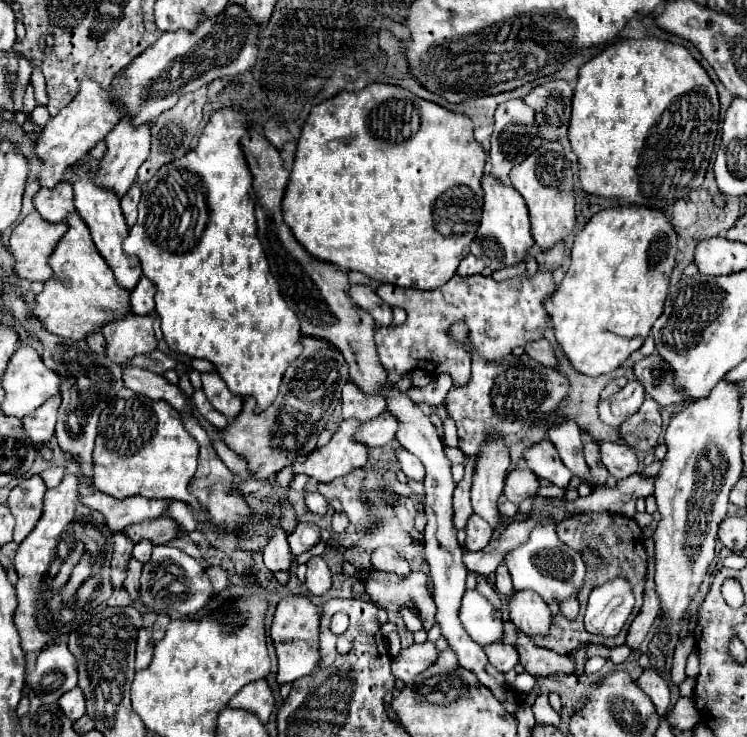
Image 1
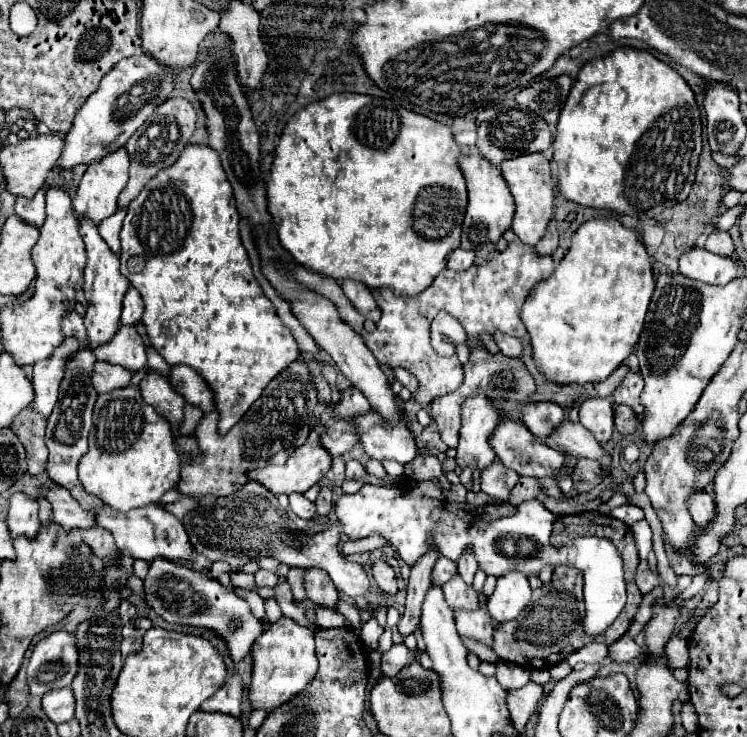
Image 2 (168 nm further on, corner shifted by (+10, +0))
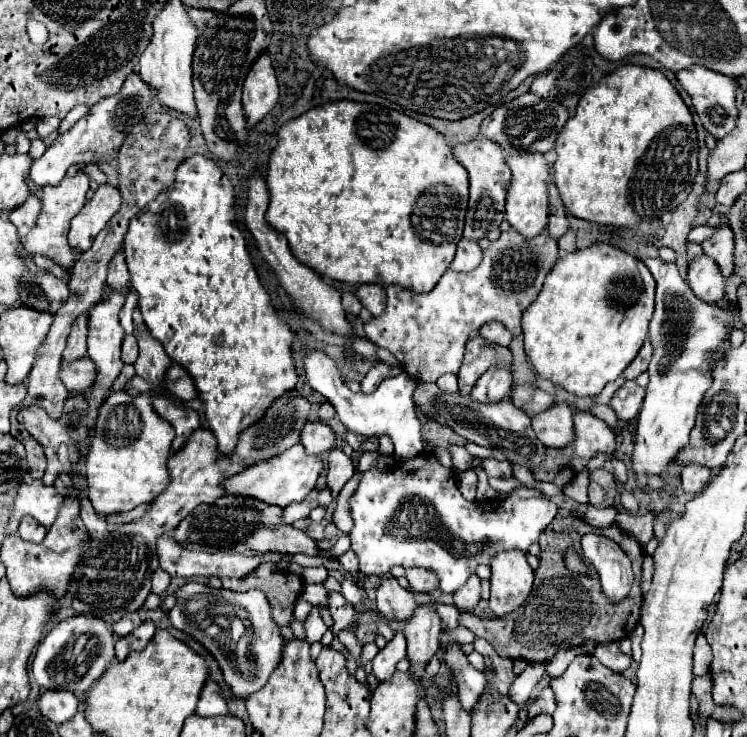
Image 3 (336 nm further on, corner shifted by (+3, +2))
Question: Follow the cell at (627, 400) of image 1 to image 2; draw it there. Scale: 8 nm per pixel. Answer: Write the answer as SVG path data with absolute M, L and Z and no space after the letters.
M592 397L580 405L580 423L604 443L614 433L614 401Z

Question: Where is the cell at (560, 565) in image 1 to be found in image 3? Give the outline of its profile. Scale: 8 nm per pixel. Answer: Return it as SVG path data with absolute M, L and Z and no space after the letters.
M421 453L419 457L413 457L413 459L405 459L401 463L397 463L395 467L387 469L387 471L381 471L381 469L371 469L371 471L365 471L361 481L359 481L359 487L357 491L351 495L349 499L349 507L351 507L351 515L353 515L353 529L351 529L351 547L355 549L357 557L359 557L359 569L365 573L365 575L385 575L393 565L401 565L401 567L423 567L423 569L429 569L433 571L437 577L439 577L439 589L441 591L447 591L447 593L453 593L455 589L459 589L461 585L464 585L467 579L477 569L477 565L489 565L491 557L499 551L499 549L521 549L521 551L529 551L529 547L533 543L537 543L539 539L539 533L553 521L553 517L557 515L557 505L549 499L519 499L519 497L507 497L507 499L499 499L499 501L467 501L459 489L457 489L457 477L455 477L455 471L453 469L447 469L443 467L437 457L433 453Z

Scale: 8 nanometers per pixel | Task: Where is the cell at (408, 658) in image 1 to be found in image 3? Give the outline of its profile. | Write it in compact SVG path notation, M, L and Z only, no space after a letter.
M397 633L393 637L393 641L387 643L387 647L375 655L375 659L371 663L373 675L379 681L387 681L393 675L395 665L405 657L405 651L407 651L407 639L403 633Z

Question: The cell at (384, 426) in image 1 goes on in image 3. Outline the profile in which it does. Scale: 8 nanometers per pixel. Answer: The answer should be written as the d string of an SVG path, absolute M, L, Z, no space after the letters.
M307 421L301 429L299 443L309 455L321 455L331 451L331 447L337 443L337 437L329 425L321 421Z

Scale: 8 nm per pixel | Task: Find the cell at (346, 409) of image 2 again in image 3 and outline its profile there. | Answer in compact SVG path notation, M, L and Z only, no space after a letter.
M379 361L375 367L369 369L369 373L365 375L365 379L361 381L361 391L363 391L363 393L373 393L383 379L395 377L395 375L399 375L399 373L401 373L401 369L391 367L391 365L387 365L387 363Z

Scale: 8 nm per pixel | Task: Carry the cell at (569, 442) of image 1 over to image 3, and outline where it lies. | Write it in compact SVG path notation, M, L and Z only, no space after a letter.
M515 385L509 393L515 407L523 409L529 417L535 413L541 413L543 409L549 409L553 405L553 397L535 385Z

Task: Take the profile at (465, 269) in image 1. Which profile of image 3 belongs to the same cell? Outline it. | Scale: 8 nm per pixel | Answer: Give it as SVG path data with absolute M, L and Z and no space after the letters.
M461 239L457 245L457 253L455 253L455 259L451 263L451 269L453 271L471 271L479 265L479 261L481 261L479 245L475 241Z

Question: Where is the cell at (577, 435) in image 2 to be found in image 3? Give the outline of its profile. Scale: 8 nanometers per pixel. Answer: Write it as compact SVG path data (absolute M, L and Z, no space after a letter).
M565 401L553 403L547 411L531 417L531 425L537 439L547 447L567 445L567 441L571 441L571 421L573 411Z

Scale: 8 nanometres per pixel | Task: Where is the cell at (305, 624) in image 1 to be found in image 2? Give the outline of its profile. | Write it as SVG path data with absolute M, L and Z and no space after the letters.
M280 619L270 625L254 643L254 675L250 683L250 701L254 709L272 711L280 703L296 697L304 691L316 671L318 659L314 651L314 633L308 627L302 627L292 619Z

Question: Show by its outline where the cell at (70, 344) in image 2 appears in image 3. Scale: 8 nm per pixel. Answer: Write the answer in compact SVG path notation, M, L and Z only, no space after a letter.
M89 311L79 313L79 317L73 321L71 335L67 339L67 347L63 351L63 361L75 361L79 357L85 357L87 353L87 327L89 323Z

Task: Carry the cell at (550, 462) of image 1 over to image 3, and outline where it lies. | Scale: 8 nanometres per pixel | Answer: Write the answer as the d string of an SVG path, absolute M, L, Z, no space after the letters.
M435 383L417 385L413 397L415 397L415 409L425 419L451 427L465 441L471 441L475 445L481 445L481 447L487 447L493 451L501 451L505 455L505 459L509 459L511 463L517 463L517 465L537 467L543 461L545 447L535 437L535 433L531 429L531 419L507 399L485 405L485 403L471 399L471 395L461 395L461 391L455 391L455 393L441 391Z

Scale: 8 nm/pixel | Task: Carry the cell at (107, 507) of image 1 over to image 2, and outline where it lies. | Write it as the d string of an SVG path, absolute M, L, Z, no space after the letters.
M64 487L50 489L46 493L46 499L52 503L54 521L60 523L64 529L74 529L74 527L92 529L92 527L96 527L96 513L82 509L80 503L68 491L64 491Z

